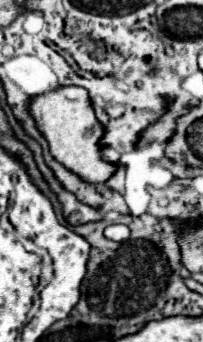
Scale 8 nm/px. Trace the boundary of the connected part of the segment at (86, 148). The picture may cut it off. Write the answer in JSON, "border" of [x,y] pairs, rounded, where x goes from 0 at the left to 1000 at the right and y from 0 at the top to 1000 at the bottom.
{"border":[[[305,251],[246,269],[158,281],[138,292],[138,333],[167,345],[197,392],[227,404],[266,468],[315,480],[345,503],[374,503],[374,515],[414,515],[414,526],[433,532],[522,532],[562,509],[571,485],[542,474],[512,474],[493,456],[483,409],[502,404],[502,368],[463,339],[433,269],[414,257]]]}

